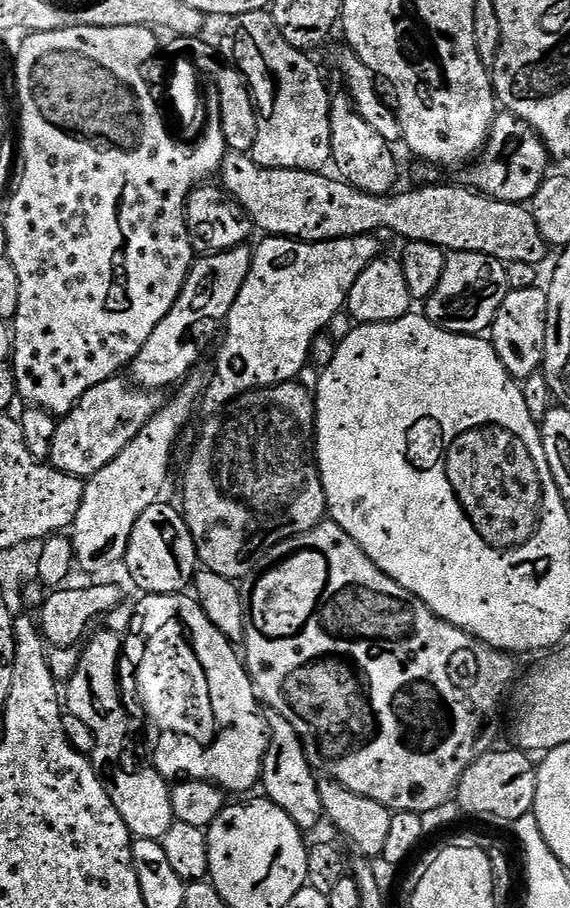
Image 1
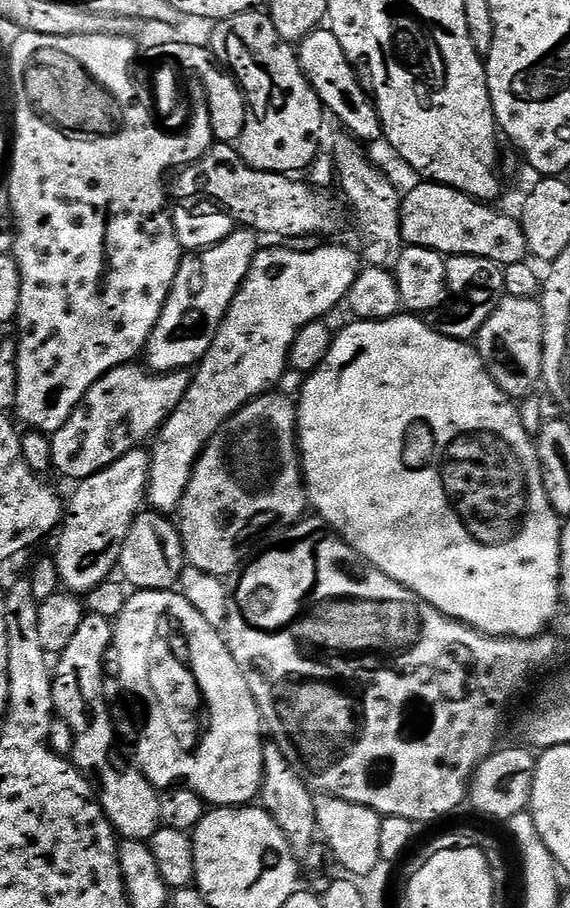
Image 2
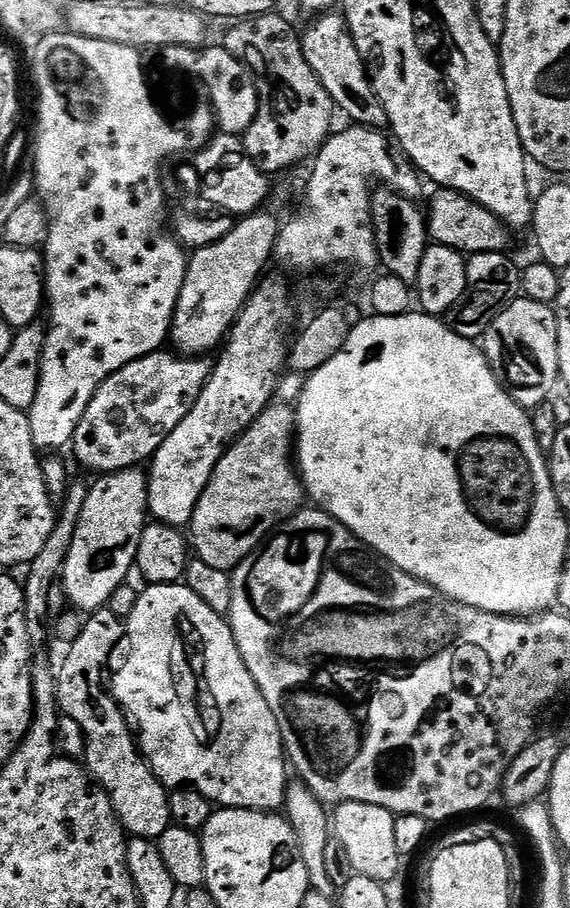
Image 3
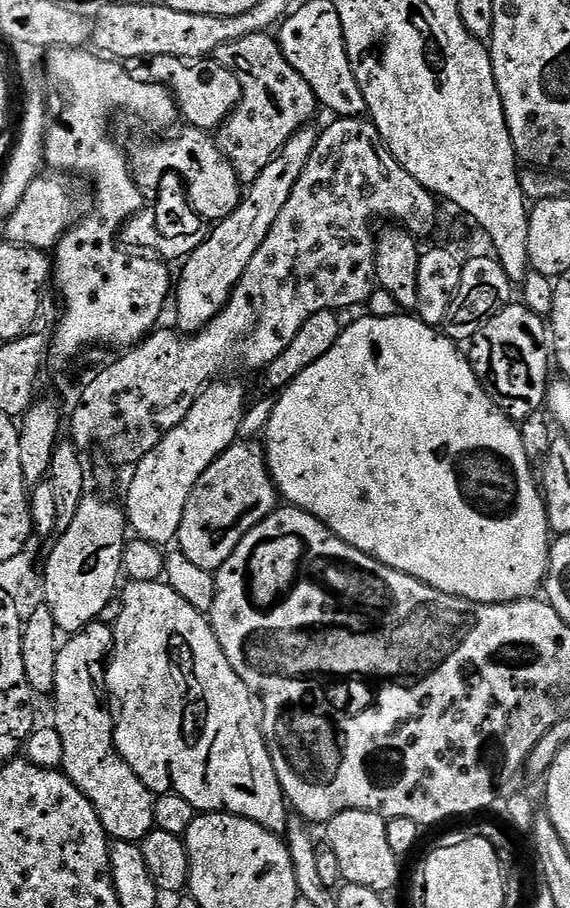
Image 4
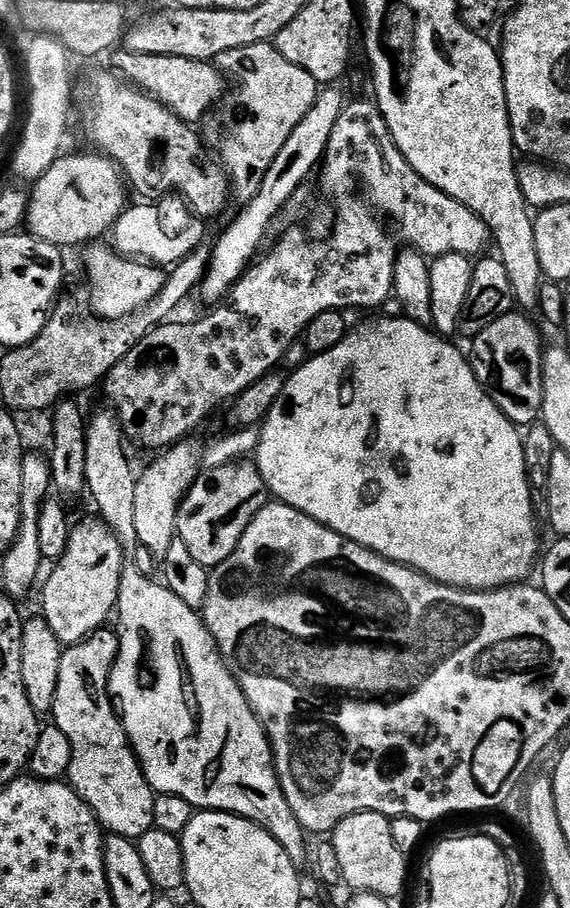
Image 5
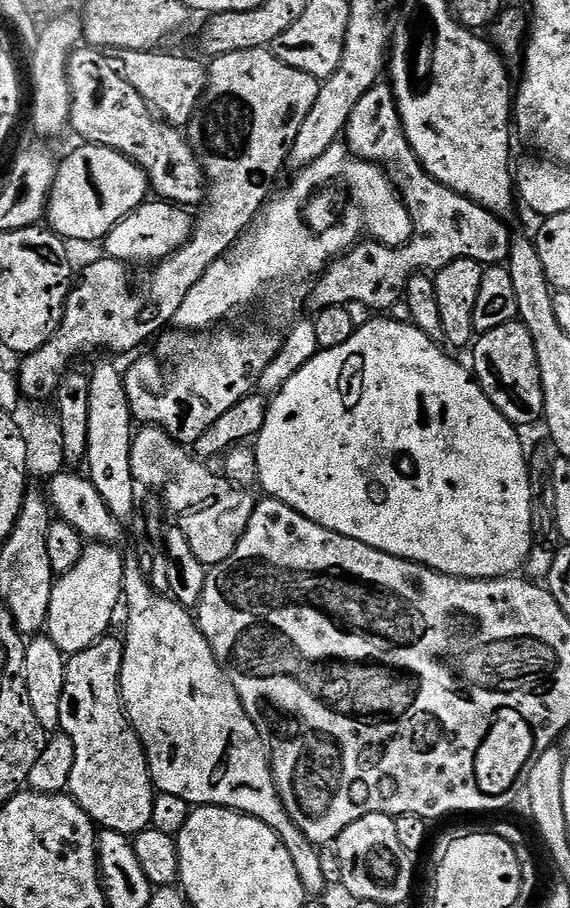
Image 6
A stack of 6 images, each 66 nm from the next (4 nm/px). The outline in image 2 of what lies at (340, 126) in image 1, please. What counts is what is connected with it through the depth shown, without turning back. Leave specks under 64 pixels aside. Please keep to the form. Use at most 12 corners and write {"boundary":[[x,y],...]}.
{"boundary":[[340,144],[334,168],[368,243],[371,267],[395,269],[406,247],[401,189]]}

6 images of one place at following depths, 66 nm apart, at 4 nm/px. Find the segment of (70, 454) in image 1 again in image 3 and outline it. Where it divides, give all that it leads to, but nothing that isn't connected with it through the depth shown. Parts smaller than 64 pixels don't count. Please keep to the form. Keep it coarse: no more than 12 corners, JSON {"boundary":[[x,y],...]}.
{"boundary":[[161,350],[97,386],[70,449],[96,474],[154,455],[198,391]]}

